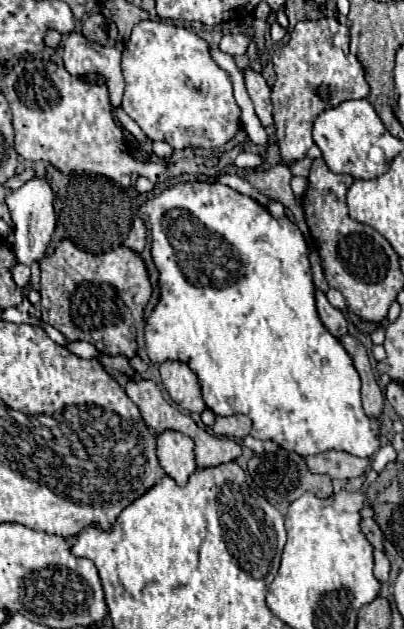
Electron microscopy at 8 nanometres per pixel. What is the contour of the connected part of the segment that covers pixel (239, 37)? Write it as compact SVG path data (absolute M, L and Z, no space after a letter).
M225 34L219 42L219 50L227 52L227 54L245 54L249 46L249 38L245 34Z

